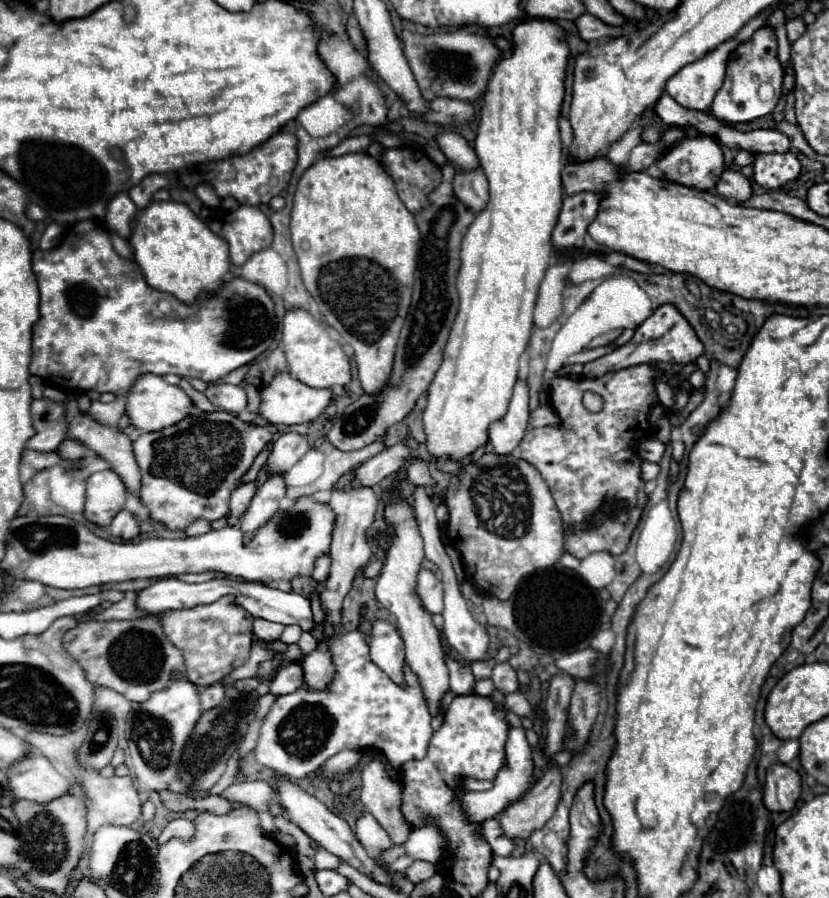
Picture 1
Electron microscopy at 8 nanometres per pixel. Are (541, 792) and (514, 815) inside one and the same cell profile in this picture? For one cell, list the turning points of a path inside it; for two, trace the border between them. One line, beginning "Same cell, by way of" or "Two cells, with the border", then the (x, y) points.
Same cell, by way of (533, 807)

